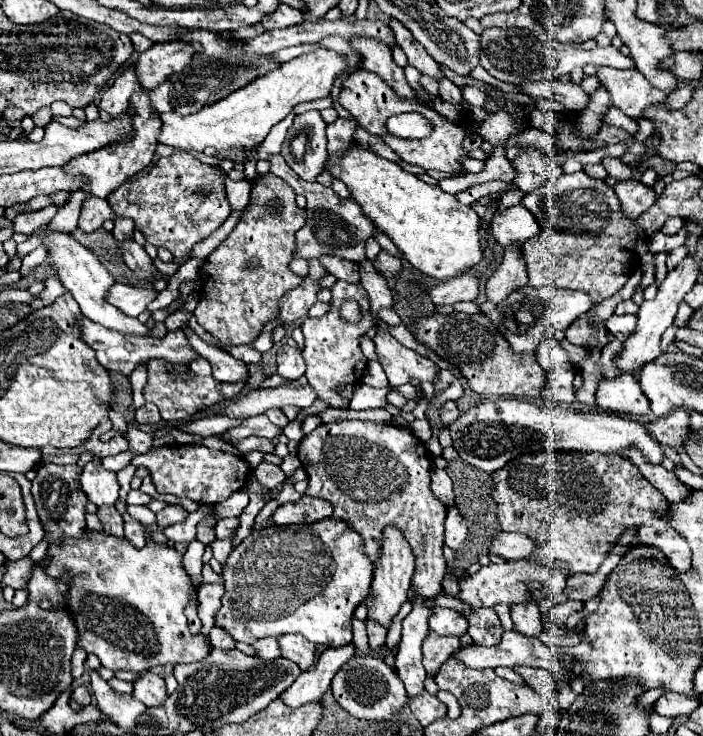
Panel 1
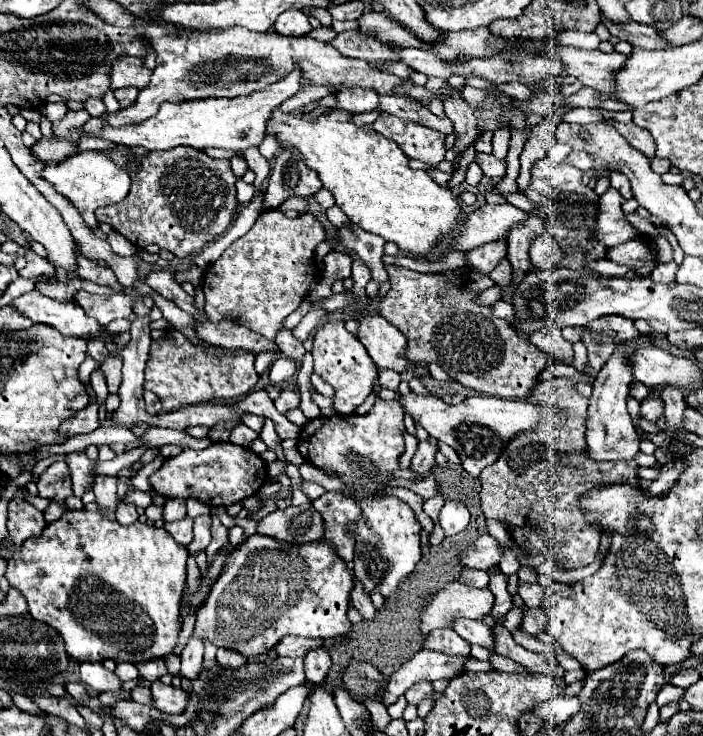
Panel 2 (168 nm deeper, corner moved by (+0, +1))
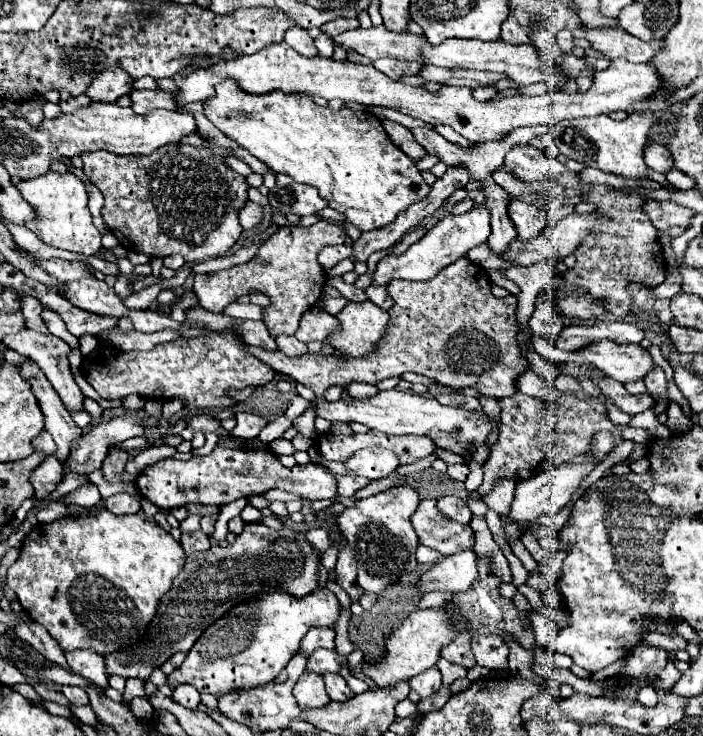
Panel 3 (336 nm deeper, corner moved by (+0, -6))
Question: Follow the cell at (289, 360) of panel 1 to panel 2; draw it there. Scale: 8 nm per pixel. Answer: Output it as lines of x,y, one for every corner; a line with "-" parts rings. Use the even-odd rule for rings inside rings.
281,329
281,331
277,333
275,343
277,343
277,347
279,347
279,351
281,351
283,357
291,357
291,359
295,359
297,363
301,363
303,355
307,353
305,347
303,347
303,343
301,343
299,339
295,339
295,335
291,333
291,329

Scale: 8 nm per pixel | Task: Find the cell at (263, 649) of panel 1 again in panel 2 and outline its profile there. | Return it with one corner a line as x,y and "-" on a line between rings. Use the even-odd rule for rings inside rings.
285,637
285,641
281,641
281,645
277,645
277,653
281,657
305,657
305,653
309,653
311,649
323,647
323,639
309,639
309,637

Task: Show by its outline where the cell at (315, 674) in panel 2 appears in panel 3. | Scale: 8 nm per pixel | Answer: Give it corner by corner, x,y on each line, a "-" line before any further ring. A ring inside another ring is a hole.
325,672
323,674
323,682
325,682
325,690
329,694
329,698
333,702
345,702
349,698
353,698
355,694
347,688
345,680
339,676
339,674
331,674
331,672

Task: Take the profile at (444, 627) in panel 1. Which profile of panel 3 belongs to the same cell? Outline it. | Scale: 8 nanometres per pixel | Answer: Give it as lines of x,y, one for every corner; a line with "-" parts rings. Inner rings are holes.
495,634
473,636
473,656
479,666
491,670
503,670
507,668
507,654
509,650
499,636

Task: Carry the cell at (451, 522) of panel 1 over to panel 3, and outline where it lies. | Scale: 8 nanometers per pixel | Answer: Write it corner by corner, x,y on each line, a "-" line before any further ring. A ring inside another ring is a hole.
443,496
443,498
439,498
437,500
437,508
439,508
439,512
445,518
449,518
453,522
459,522
459,524
469,524
471,522
471,510
457,496

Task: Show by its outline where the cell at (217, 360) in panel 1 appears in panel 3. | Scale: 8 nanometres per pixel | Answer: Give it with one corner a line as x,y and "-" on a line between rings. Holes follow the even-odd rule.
37,260
49,274
57,276
59,280
71,282
81,280
83,276
89,276
91,272
81,262
69,262
69,260

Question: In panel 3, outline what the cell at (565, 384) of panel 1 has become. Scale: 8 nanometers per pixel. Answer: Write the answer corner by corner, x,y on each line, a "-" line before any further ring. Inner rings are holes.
539,296
535,312
529,320
529,328
535,336
541,336
547,342
555,342
559,332
563,330
563,318
559,316
557,308
553,308
553,302
549,302
549,296

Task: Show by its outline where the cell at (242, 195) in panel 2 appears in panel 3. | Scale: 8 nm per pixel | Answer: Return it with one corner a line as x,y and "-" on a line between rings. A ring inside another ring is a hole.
247,200
245,206
241,208
239,212
239,222
245,230
255,230
259,224
261,224
261,218
263,218
263,212
261,212
261,206

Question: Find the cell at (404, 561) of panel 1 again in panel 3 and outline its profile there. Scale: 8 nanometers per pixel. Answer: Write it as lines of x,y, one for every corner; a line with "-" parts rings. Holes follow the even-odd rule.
401,486
401,488
391,488
387,492
363,498
353,508
347,508
341,514
341,532
347,544
353,548
359,562
357,582
367,592
379,594
387,586
401,580
401,576
417,568
415,548
419,546
419,540
411,524
411,516
417,510
419,502
421,498
415,488
-
383,526
391,536
383,536

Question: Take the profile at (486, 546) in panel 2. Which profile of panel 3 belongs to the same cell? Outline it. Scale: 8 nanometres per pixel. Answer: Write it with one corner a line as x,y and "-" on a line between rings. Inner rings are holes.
473,550
457,552
439,560
433,568
429,568
419,586
423,592
433,590
449,590
449,592
465,592
479,576
477,570
477,554

